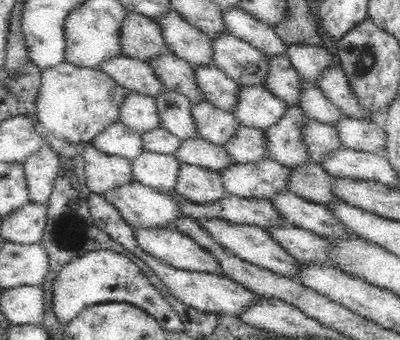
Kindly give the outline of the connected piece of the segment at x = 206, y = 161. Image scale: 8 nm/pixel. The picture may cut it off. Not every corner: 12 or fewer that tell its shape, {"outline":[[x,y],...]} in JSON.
{"outline":[[197,135],[182,139],[178,162],[213,171],[233,162],[223,146]]}

